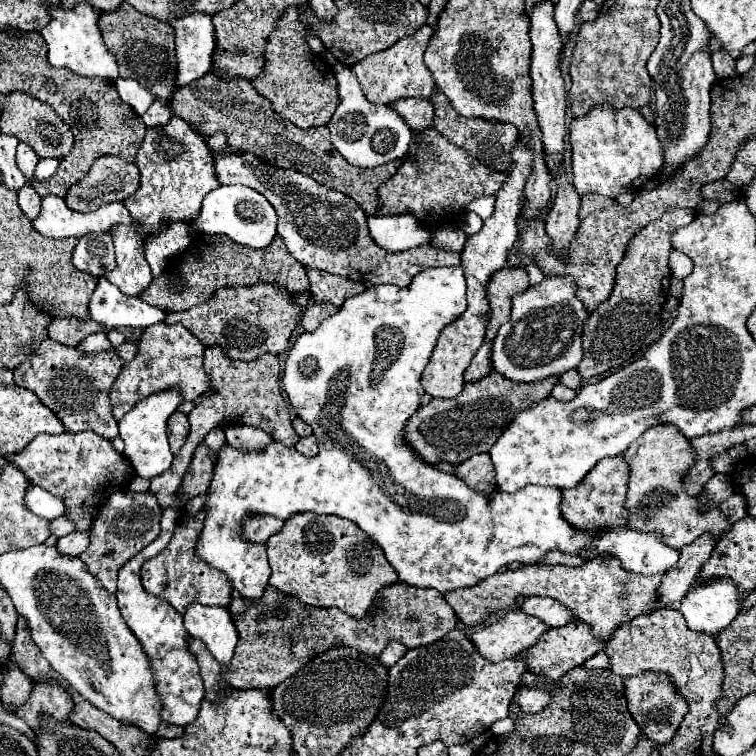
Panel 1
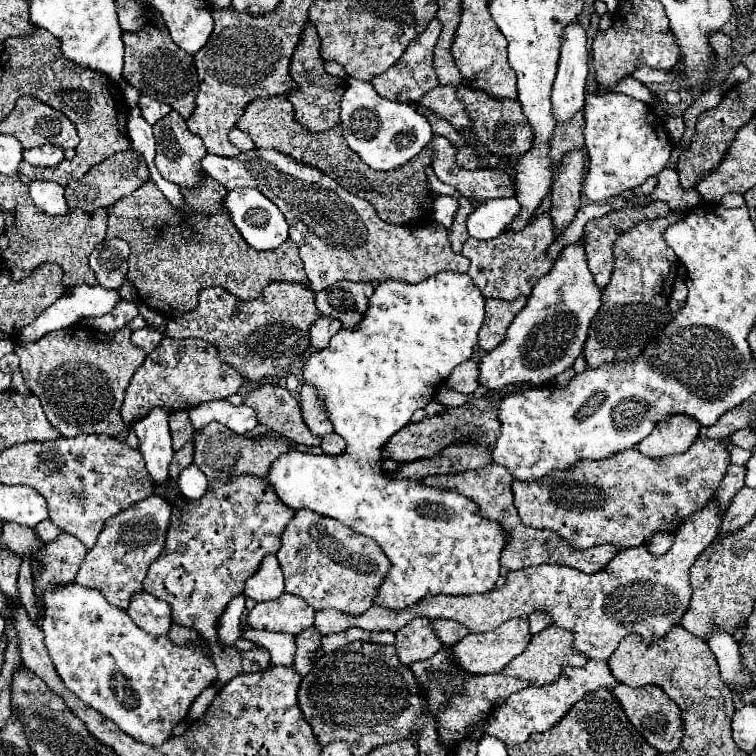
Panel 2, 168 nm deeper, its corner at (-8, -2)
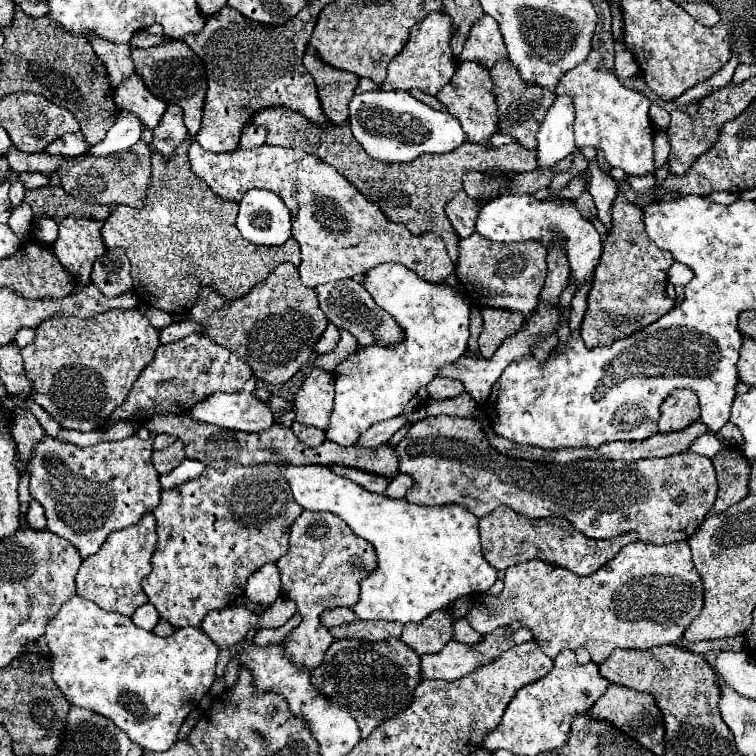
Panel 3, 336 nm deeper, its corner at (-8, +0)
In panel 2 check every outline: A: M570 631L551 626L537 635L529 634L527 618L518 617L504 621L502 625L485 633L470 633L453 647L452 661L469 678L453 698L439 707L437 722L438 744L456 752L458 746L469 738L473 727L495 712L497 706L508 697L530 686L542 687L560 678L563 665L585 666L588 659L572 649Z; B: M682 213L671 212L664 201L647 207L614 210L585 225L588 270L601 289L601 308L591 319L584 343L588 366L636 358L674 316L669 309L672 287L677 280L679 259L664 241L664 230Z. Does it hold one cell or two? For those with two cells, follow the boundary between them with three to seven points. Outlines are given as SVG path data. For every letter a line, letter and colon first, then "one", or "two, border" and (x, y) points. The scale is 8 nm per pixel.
A: two, border (532, 636), (523, 650), (500, 670), (469, 676)
B: two, border (670, 211), (663, 216), (637, 222), (614, 240), (611, 249), (611, 275), (601, 290)

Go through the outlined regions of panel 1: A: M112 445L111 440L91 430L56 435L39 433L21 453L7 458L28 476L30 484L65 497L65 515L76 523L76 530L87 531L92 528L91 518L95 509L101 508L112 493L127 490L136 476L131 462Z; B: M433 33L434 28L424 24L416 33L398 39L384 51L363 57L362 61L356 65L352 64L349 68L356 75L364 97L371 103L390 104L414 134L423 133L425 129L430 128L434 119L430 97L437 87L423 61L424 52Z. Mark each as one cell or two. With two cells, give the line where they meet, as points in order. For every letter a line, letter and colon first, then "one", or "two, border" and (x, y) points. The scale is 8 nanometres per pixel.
A: one
B: two, border (429, 99), (402, 97), (397, 98), (390, 104)

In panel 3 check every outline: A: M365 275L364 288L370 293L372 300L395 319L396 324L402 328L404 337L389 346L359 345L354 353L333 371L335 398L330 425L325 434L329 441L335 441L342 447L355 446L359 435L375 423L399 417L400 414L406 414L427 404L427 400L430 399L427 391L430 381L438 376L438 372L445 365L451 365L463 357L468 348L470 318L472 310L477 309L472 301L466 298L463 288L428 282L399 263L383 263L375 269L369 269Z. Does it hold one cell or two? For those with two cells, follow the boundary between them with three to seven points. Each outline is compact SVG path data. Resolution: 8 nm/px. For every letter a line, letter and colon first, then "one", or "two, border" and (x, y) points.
A: one

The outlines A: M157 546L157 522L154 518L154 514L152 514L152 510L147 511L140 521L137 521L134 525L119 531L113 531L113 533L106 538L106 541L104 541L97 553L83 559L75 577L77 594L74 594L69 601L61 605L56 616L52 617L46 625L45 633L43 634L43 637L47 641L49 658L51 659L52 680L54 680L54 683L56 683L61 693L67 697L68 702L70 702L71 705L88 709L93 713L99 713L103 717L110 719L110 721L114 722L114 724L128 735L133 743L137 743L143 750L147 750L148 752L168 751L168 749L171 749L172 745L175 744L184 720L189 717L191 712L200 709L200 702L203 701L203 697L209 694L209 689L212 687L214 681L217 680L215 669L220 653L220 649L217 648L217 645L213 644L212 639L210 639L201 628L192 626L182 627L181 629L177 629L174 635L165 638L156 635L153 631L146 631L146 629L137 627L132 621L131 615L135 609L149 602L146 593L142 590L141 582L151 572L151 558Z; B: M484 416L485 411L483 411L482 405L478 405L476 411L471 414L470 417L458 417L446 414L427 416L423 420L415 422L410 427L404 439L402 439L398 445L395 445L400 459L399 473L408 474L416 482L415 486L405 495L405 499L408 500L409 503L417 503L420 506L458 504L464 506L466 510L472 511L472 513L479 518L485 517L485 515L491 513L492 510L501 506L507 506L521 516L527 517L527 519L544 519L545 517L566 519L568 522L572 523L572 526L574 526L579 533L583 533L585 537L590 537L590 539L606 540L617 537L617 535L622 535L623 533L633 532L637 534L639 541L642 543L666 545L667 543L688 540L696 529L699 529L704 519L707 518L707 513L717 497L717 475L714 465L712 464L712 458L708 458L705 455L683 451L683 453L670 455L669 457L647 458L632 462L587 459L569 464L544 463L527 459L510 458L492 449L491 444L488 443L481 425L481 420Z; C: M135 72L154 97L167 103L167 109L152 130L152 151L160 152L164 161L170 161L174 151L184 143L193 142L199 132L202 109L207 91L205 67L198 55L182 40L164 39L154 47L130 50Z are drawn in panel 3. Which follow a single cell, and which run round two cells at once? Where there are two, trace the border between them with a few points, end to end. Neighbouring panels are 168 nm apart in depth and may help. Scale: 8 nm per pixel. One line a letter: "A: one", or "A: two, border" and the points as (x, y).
A: two, border (76, 594), (92, 600), (105, 610), (130, 617)
B: one
C: two, border (167, 104), (175, 103), (182, 109), (182, 120), (187, 131), (192, 136)

